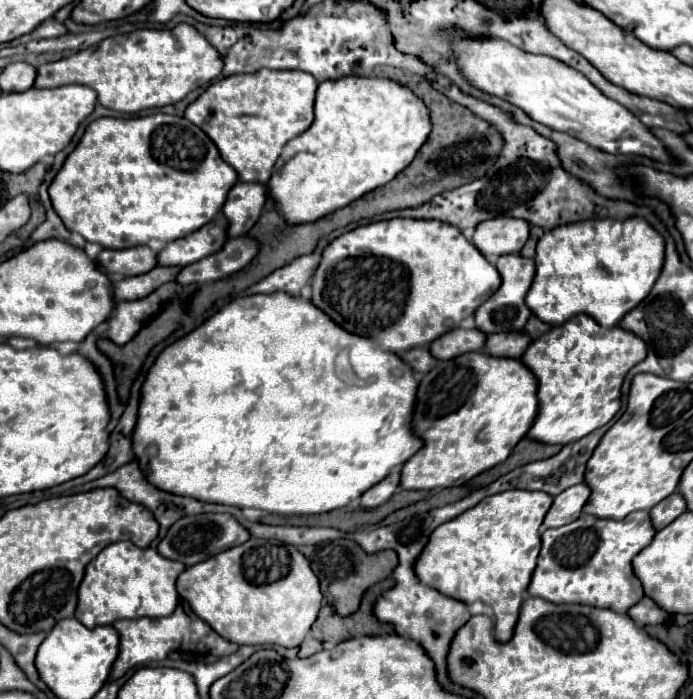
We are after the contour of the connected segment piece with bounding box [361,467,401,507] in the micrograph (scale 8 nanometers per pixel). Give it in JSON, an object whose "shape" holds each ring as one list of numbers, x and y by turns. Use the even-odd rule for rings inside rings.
{"shape":[[395,467,389,473,389,477,385,477,381,483,377,483,375,487,371,487,367,493,361,495,361,505,363,507,377,507,377,505,389,501,399,487,399,479,401,479,401,467]]}

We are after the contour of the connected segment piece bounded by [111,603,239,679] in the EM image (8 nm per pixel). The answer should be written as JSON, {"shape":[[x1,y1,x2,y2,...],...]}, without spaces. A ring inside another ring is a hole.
{"shape":[[179,603,177,609,173,611,173,615,169,617,141,617,141,619,121,619,113,623,121,635,121,653,113,665,111,671,111,679,119,679,123,677,131,667,135,665,143,665,149,661,161,661,167,657,167,653,171,649,193,649,195,645,203,645,209,653,213,653,215,657,225,657,231,655,239,649,239,645,223,639,221,635,217,635,207,623,203,623,201,617,197,617,191,607,187,605,185,611,185,603]]}

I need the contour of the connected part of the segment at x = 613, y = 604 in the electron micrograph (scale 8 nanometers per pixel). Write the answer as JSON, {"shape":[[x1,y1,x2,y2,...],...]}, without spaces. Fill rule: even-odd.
{"shape":[[635,511,635,515,627,515,621,521,583,513,569,525,547,529,527,593,551,603,585,603,627,613,645,595,631,561,653,541,655,533,649,511]]}

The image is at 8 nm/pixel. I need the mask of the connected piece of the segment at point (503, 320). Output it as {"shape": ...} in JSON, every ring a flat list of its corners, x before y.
{"shape":[[519,253,503,255,497,259,497,271,501,273,501,279,503,279,499,291,495,291,495,295,491,295,491,299,487,299,487,303,483,303,483,307,479,307,479,311,475,313,475,327,487,335,521,331,525,327,527,319,531,317,531,311,525,303,525,295,531,287,533,275,535,275,535,261,527,259]]}

